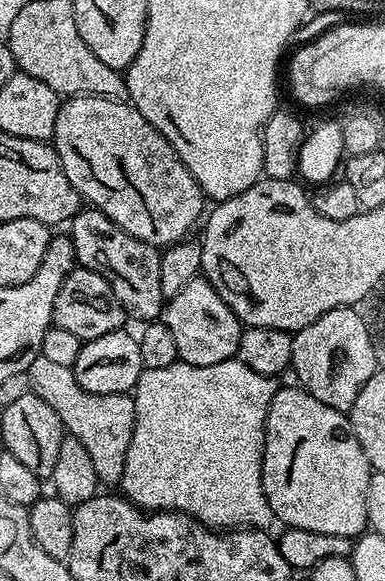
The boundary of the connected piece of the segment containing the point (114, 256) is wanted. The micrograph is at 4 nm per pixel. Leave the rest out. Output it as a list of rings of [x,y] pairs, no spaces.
[[[90,206],[84,207],[69,221],[69,235],[78,267],[101,274],[101,278],[109,282],[113,294],[117,294],[117,302],[121,302],[128,317],[136,316],[139,322],[155,322],[162,317],[165,297],[161,290],[160,249],[133,238],[133,234],[125,234],[125,230],[105,213]]]

